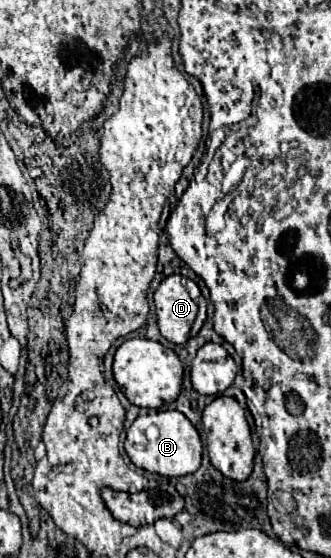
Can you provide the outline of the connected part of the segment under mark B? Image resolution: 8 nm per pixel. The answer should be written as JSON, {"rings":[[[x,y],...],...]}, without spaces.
{"rings":[[[148,410],[146,414],[140,414],[134,420],[134,424],[128,428],[124,448],[130,460],[138,468],[156,472],[162,476],[192,474],[200,468],[200,460],[202,460],[200,434],[192,426],[192,422],[178,410]]]}

